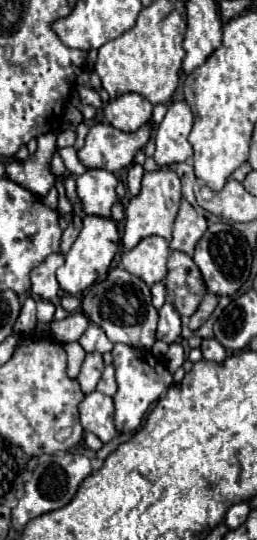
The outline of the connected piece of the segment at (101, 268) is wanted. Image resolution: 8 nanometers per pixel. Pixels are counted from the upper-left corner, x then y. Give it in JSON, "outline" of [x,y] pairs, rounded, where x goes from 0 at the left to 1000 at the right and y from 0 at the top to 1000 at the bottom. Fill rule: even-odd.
{"outline":[[[233,328],[241,335],[257,363],[276,372],[288,387],[288,396],[323,406],[323,424],[300,439],[300,446],[284,450],[276,465],[261,469],[253,476],[253,491],[222,498],[222,520],[230,520],[230,531],[268,543],[268,546],[307,546],[315,539],[331,539],[339,531],[354,531],[377,517],[393,520],[401,513],[416,513],[416,502],[432,494],[432,483],[455,469],[455,457],[463,457],[463,428],[455,428],[455,417],[440,406],[416,406],[416,402],[354,402],[335,398],[323,391],[315,372],[296,357],[292,330]]]}

